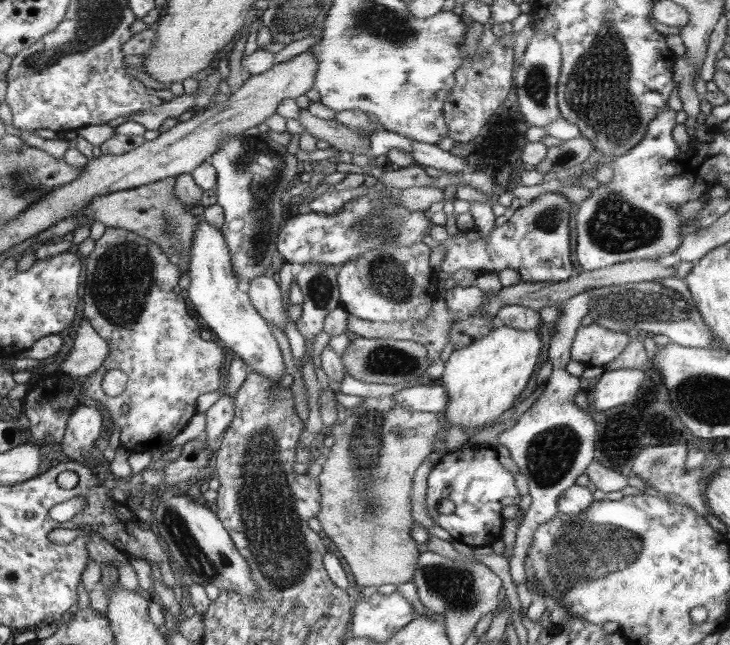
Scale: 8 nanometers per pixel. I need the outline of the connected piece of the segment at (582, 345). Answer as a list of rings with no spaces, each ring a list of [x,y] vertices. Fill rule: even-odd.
[[[594,323],[581,325],[571,347],[571,359],[604,368],[624,352],[631,340],[630,333],[612,332]]]

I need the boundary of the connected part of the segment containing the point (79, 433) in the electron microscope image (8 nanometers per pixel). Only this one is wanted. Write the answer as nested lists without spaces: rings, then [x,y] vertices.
[[[80,403],[74,414],[70,415],[65,438],[61,448],[69,459],[84,456],[102,432],[102,414],[92,406]]]

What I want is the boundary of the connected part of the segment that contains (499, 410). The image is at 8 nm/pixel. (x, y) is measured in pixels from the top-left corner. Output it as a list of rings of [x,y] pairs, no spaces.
[[[496,322],[496,327],[490,330],[490,333],[450,354],[441,378],[441,383],[448,393],[448,404],[442,414],[444,424],[460,426],[465,432],[468,428],[476,428],[499,416],[506,416],[506,412],[510,412],[510,408],[513,409],[514,405],[519,403],[518,397],[522,396],[522,392],[526,392],[526,388],[530,388],[530,380],[538,376],[538,364],[544,364],[543,353],[546,354],[548,350],[548,335],[542,326],[537,329],[538,331],[522,331]]]

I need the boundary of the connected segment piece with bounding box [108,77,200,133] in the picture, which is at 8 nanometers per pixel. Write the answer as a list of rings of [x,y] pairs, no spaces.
[[[190,77],[182,81],[184,94],[174,97],[172,101],[164,101],[160,106],[154,106],[146,112],[135,112],[134,116],[126,116],[126,120],[110,120],[108,125],[113,128],[127,121],[135,121],[144,126],[146,130],[159,130],[160,133],[178,124],[178,117],[184,112],[194,111],[194,93],[200,85],[200,81]]]

